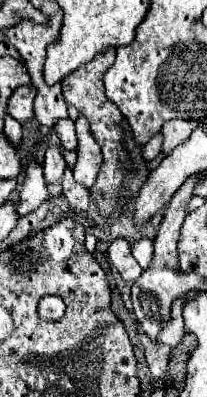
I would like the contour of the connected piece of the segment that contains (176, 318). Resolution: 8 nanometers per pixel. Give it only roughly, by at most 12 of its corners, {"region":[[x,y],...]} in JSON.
{"region":[[186,296],[176,300],[172,310],[172,322],[164,326],[160,342],[178,346],[186,328],[182,308]]}

